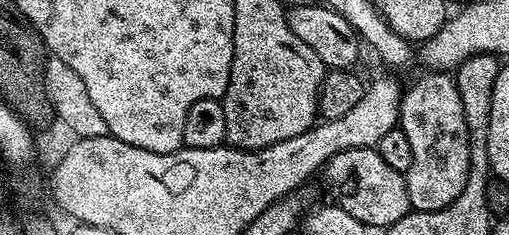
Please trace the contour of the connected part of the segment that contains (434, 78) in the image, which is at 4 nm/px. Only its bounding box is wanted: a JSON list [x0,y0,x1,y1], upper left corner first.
[398,72,471,211]

